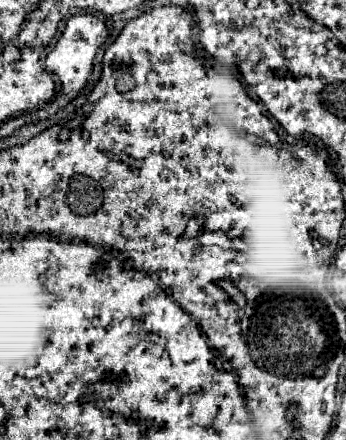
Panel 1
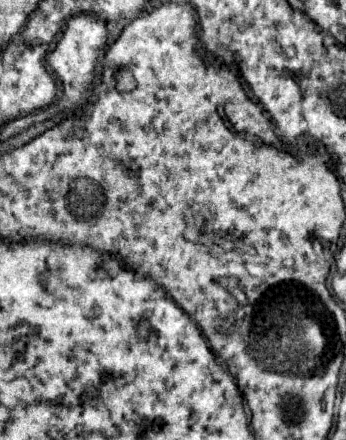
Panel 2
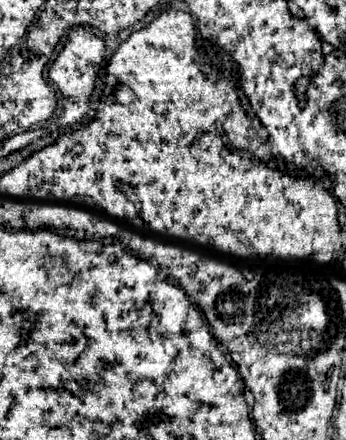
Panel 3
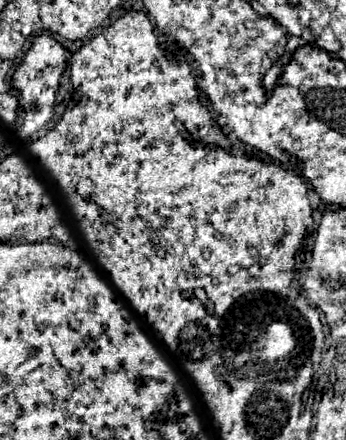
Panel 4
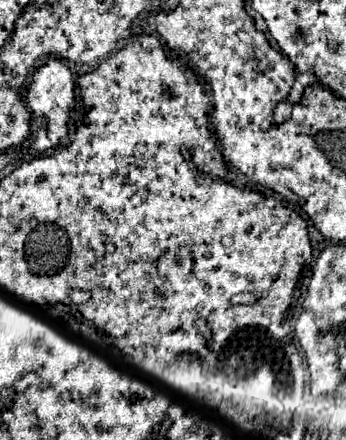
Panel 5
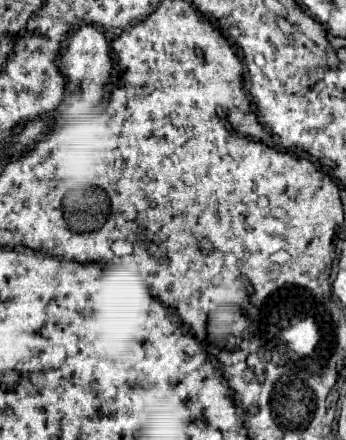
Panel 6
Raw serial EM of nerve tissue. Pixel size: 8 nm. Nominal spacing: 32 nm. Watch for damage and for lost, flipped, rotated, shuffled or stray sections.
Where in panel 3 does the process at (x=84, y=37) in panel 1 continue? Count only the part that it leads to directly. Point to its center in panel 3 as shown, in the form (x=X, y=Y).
(x=75, y=72)

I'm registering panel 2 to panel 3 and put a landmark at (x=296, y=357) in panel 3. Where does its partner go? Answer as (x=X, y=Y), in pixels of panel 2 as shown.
(x=293, y=376)

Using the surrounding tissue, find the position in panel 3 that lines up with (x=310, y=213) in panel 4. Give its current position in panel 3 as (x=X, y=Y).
(x=339, y=234)

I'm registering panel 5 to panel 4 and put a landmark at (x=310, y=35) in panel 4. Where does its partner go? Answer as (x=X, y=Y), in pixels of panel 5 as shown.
(x=315, y=73)

